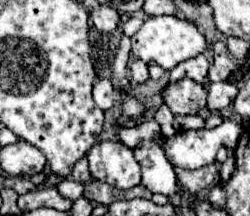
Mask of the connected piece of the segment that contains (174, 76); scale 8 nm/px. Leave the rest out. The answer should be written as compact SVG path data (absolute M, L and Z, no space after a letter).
M197 55L193 59L187 59L183 63L179 63L175 69L169 71L169 81L179 81L179 79L193 79L197 83L205 83L207 81L207 71L209 71L209 61L205 55Z

